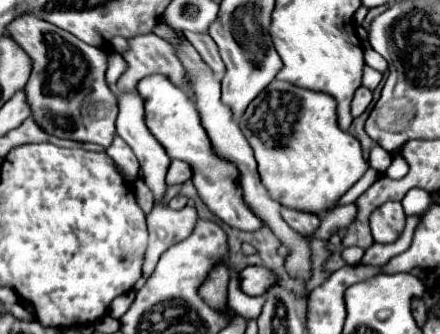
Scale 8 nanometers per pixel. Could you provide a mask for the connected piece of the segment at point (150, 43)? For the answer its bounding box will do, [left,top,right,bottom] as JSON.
[117,34,189,94]

